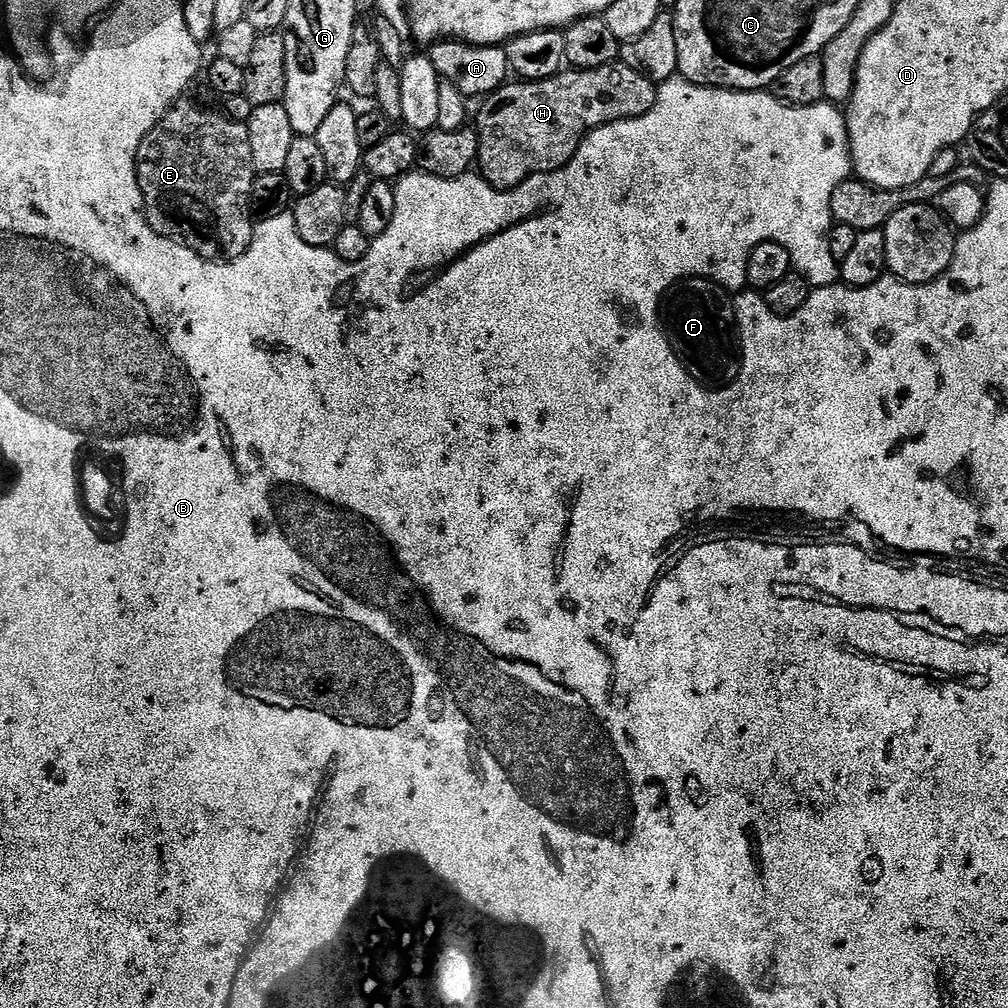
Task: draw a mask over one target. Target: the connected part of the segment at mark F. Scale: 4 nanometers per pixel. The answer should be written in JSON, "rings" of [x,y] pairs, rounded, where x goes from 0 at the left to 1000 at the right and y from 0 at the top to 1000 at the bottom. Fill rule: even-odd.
{"rings":[[[684,276],[662,286],[655,300],[655,326],[659,328],[660,335],[667,341],[668,349],[675,354],[681,371],[703,387],[720,385],[734,374],[734,354],[728,340],[728,310],[723,299],[721,302],[718,297],[719,291],[706,279]]]}

